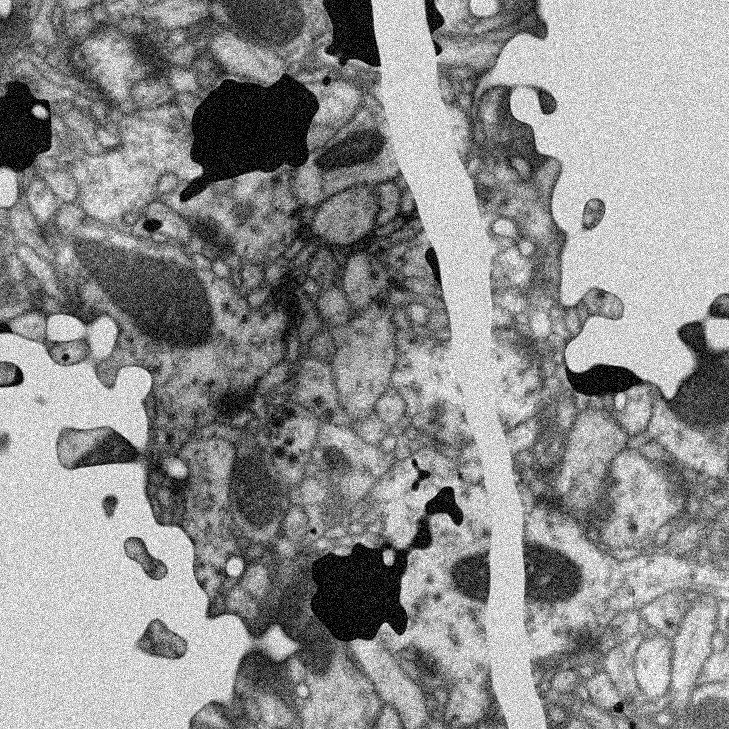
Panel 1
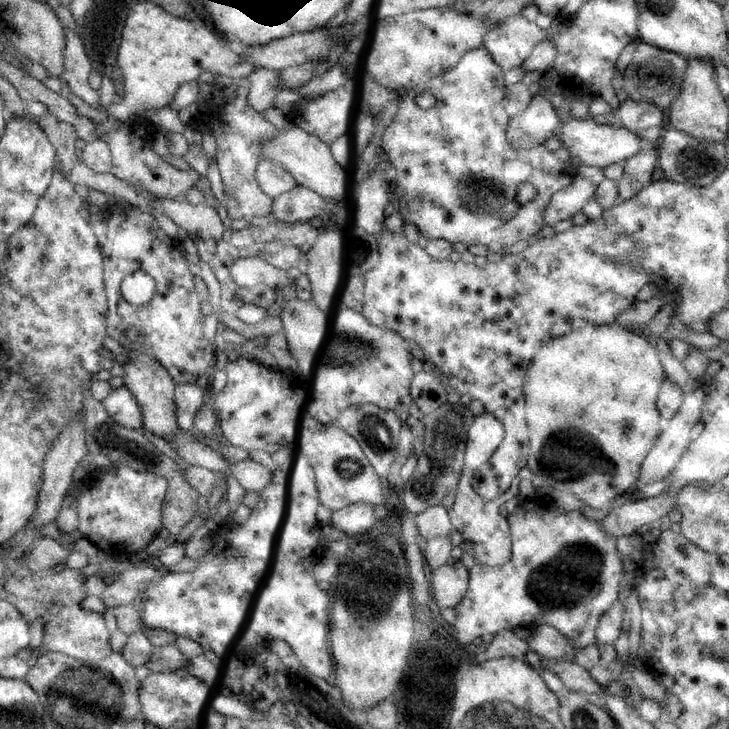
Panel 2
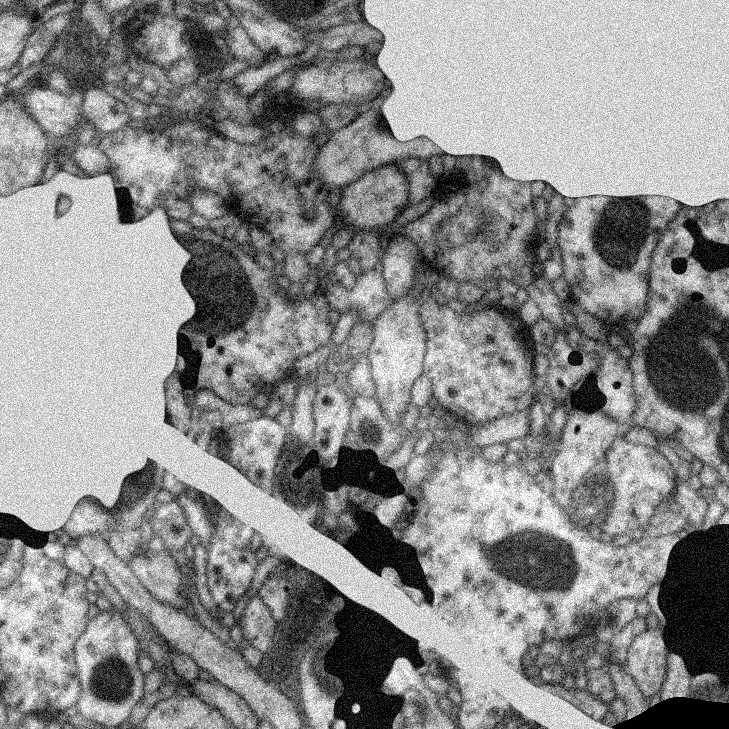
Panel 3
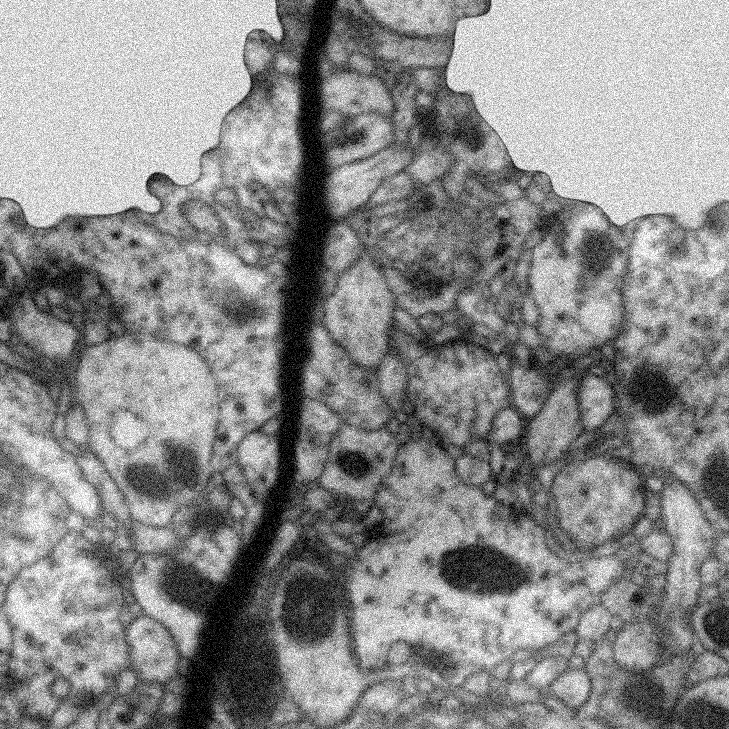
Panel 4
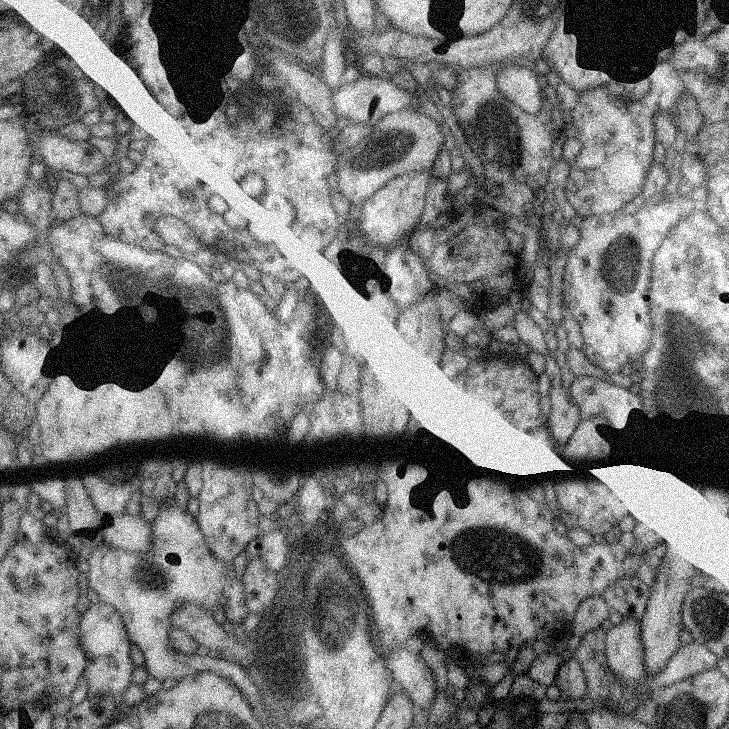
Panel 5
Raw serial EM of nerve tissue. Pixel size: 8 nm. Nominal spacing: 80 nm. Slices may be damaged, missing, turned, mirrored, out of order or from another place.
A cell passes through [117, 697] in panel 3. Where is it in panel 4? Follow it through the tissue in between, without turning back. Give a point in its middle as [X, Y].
[153, 653]

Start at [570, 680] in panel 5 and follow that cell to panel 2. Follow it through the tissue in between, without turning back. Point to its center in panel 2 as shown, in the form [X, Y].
[166, 698]

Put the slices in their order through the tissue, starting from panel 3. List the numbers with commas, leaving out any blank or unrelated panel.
3, 1, 5, 4, 2

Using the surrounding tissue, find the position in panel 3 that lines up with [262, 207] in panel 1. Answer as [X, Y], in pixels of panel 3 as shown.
[297, 187]

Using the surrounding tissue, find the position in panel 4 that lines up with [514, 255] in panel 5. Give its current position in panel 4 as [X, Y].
[467, 240]

